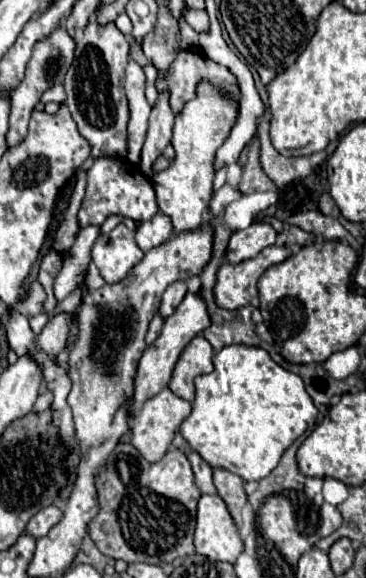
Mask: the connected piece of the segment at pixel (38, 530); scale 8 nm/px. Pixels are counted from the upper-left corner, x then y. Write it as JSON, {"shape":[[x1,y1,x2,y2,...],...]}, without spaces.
{"shape":[[55,505,45,507,45,509,41,509,37,515,33,515,33,517,29,519,29,523,27,523,27,527,25,527,25,533,33,535,35,539,45,537,45,535,49,533,49,529,59,523,61,517,63,517,63,511,61,511,59,507,55,507]]}

